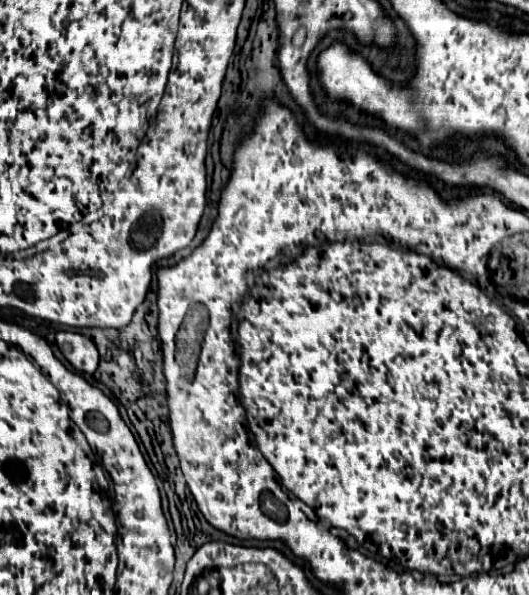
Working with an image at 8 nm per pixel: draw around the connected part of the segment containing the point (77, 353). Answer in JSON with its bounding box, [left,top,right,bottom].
[57,331,99,373]

